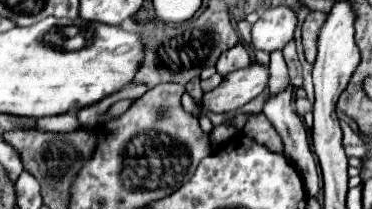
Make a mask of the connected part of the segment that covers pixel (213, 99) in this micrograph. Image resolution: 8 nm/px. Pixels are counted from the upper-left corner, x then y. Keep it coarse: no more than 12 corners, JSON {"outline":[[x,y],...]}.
{"outline":[[253,63],[229,73],[217,89],[181,103],[187,113],[231,113],[257,97],[269,69]]}

